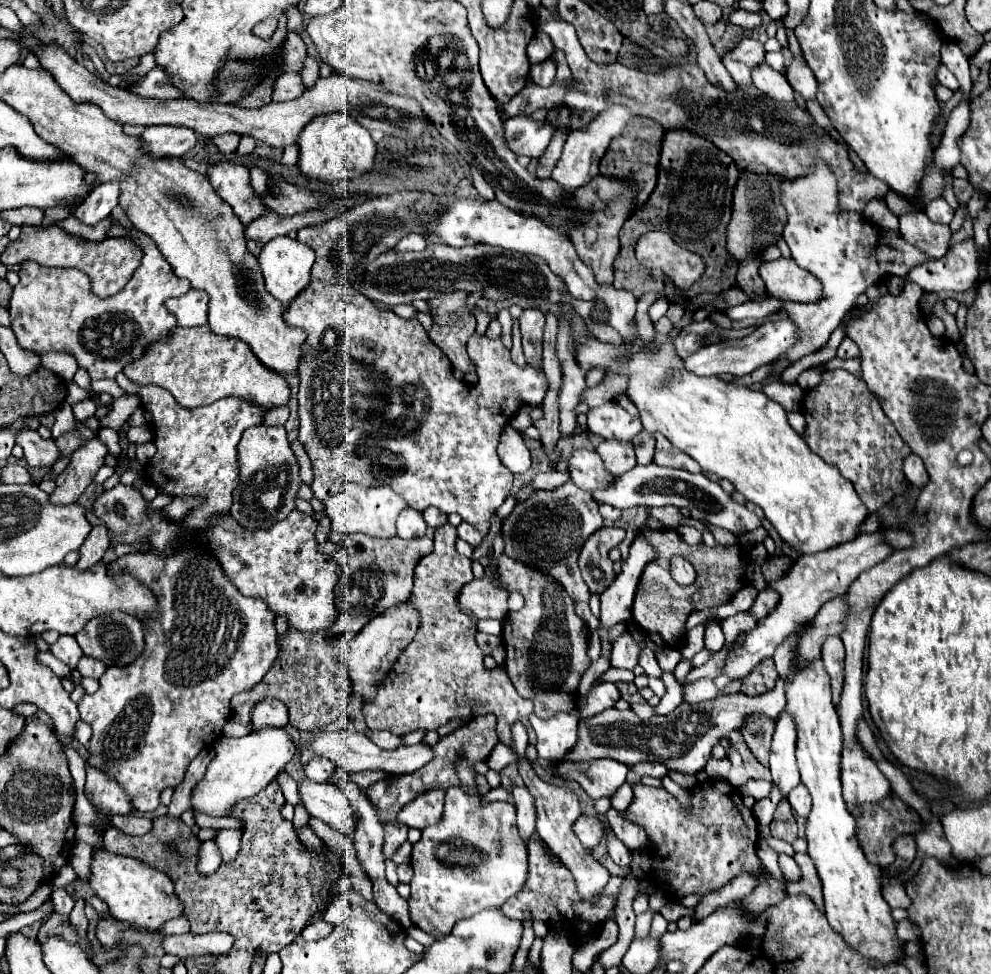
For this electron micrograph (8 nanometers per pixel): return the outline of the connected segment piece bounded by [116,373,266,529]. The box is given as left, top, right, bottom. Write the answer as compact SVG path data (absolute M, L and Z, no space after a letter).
M122 373L116 377L116 383L124 391L136 391L142 397L142 407L150 413L152 429L156 429L156 455L146 467L146 477L162 493L170 495L204 495L206 505L190 511L184 517L184 523L194 529L206 525L206 517L218 511L228 511L232 505L232 491L240 483L240 465L238 465L238 441L244 429L262 423L266 409L252 403L244 403L236 397L220 399L218 403L184 409L176 399L156 385L134 385Z

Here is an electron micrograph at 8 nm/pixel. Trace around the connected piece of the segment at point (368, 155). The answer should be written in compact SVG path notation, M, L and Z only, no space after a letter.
M346 113L320 115L312 119L300 131L298 147L300 147L298 165L302 173L310 179L322 179L332 183L360 177L368 169L372 169L374 155L376 155L376 143L370 137L370 131L364 129L356 119L348 117Z

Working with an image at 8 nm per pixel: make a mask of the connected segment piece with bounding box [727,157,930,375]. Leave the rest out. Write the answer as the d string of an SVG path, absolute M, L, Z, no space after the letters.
M816 157L814 165L810 167L810 171L806 175L802 175L800 179L780 179L780 203L784 203L786 209L786 225L784 225L784 239L792 251L792 259L806 271L810 271L812 275L816 275L822 285L824 285L824 293L820 297L820 301L808 304L795 304L791 301L783 301L773 297L768 297L762 302L748 301L742 305L731 307L727 311L727 315L732 320L742 320L745 318L761 319L773 315L780 311L786 311L800 327L800 335L802 341L796 347L790 347L778 361L776 361L776 371L774 375L780 375L788 365L792 365L794 361L798 361L800 357L820 349L826 345L830 333L838 327L838 323L844 319L844 315L856 305L858 295L866 293L866 289L886 277L898 275L898 277L906 277L908 271L920 263L930 261L928 255L924 255L924 251L920 251L920 247L912 247L912 243L908 243L898 231L892 229L884 229L878 227L876 223L872 223L866 215L856 213L856 211L840 211L840 201L838 201L838 183L836 177L832 175L832 167L828 167L828 163L824 163L824 159Z

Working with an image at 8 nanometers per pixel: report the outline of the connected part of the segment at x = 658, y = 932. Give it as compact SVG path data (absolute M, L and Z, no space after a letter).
M654 913L650 937L656 937L656 939L660 939L660 937L662 937L666 931L668 931L668 921L666 921L666 919L664 919L660 913Z

